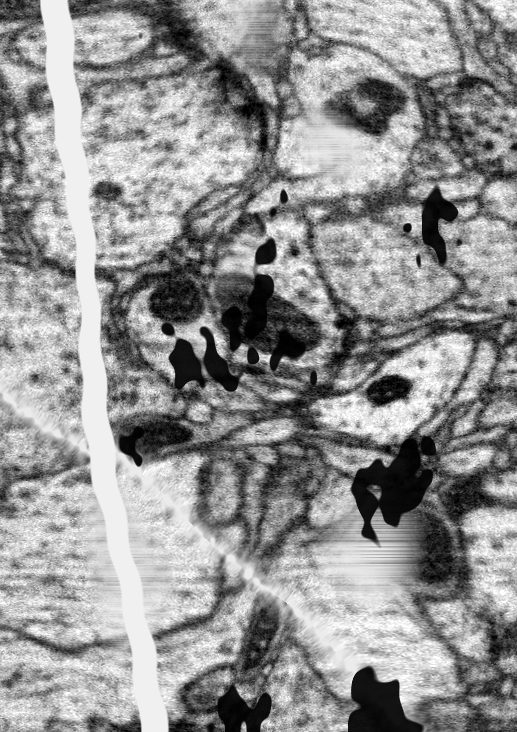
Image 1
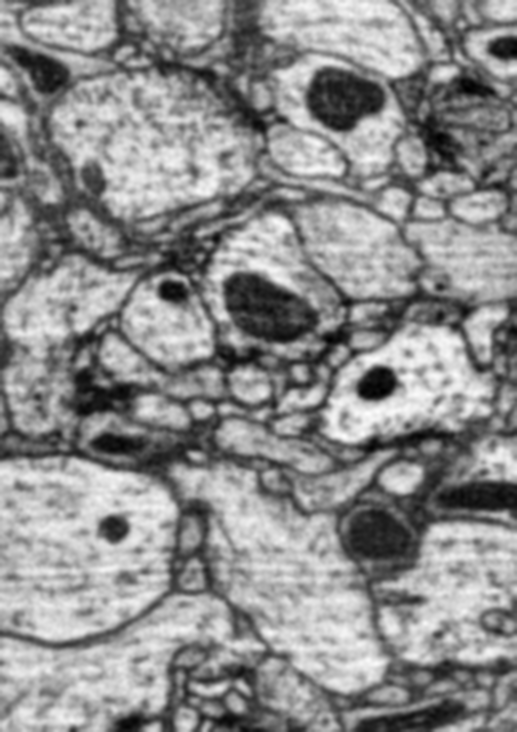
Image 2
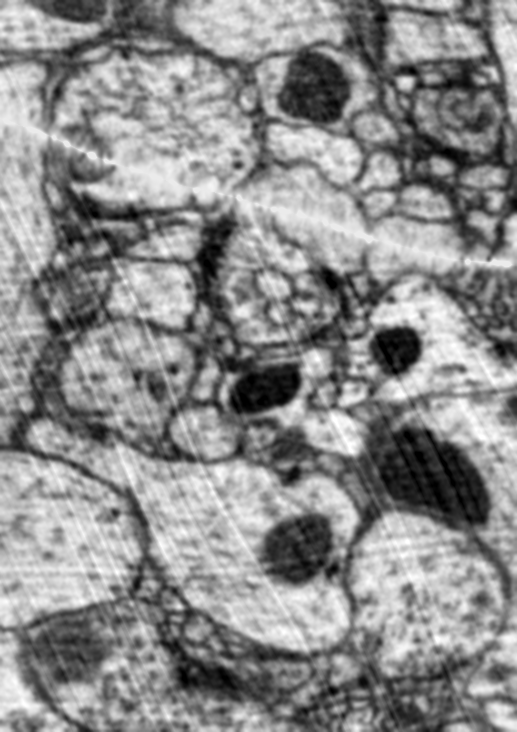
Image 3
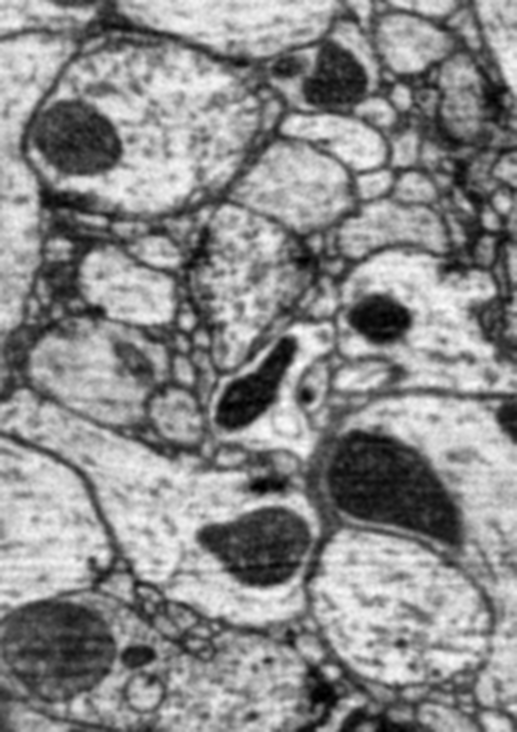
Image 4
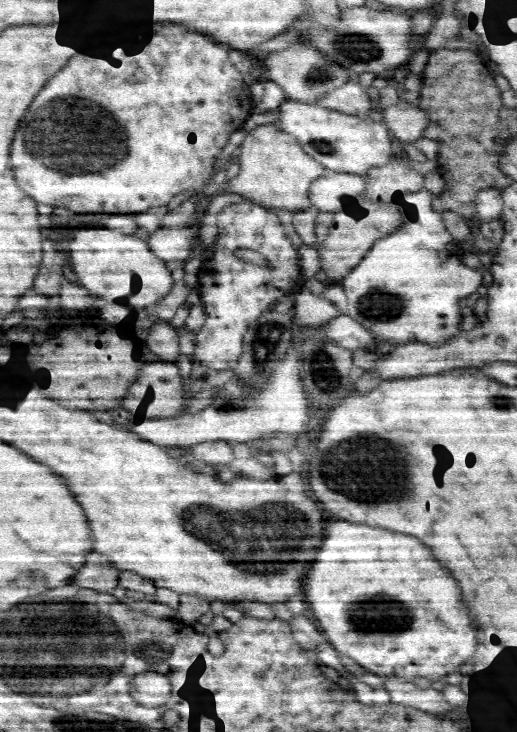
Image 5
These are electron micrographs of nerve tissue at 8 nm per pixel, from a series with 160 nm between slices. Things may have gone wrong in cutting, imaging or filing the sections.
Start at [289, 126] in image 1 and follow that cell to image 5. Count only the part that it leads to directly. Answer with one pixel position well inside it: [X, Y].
[345, 143]

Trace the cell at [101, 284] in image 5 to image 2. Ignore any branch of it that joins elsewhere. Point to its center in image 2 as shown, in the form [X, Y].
[163, 315]

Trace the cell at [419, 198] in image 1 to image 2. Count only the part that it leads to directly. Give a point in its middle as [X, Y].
[443, 182]

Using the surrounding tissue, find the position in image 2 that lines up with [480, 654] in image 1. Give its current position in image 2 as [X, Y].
[446, 650]

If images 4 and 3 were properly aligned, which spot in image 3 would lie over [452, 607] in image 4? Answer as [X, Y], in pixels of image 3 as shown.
[451, 586]

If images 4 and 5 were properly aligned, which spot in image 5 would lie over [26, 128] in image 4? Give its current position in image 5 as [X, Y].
[27, 136]

